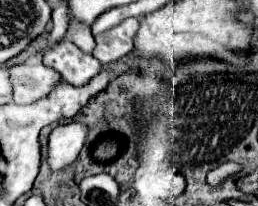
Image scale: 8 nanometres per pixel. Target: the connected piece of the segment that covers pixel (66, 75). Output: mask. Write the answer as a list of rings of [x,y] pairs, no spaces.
[[[60,41],[54,47],[46,49],[42,53],[42,63],[56,69],[62,79],[74,87],[88,83],[102,69],[92,55],[82,53],[70,41]]]

